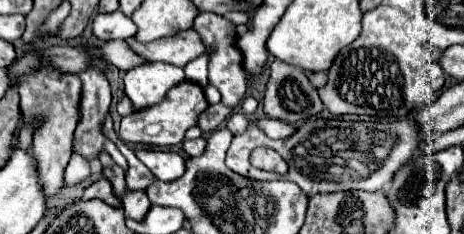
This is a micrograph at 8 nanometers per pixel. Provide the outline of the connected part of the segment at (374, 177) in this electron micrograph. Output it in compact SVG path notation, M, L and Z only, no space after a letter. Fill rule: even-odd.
M310 118L298 132L286 140L270 140L256 122L250 122L246 132L236 134L228 148L226 166L236 174L250 180L288 180L298 184L308 196L320 192L340 190L382 190L400 166L412 158L412 152L420 146L420 128L412 120L398 120L392 124L384 122L346 122L346 120L322 120ZM256 146L272 146L288 162L290 170L286 176L274 176L258 170L250 164L250 152Z

